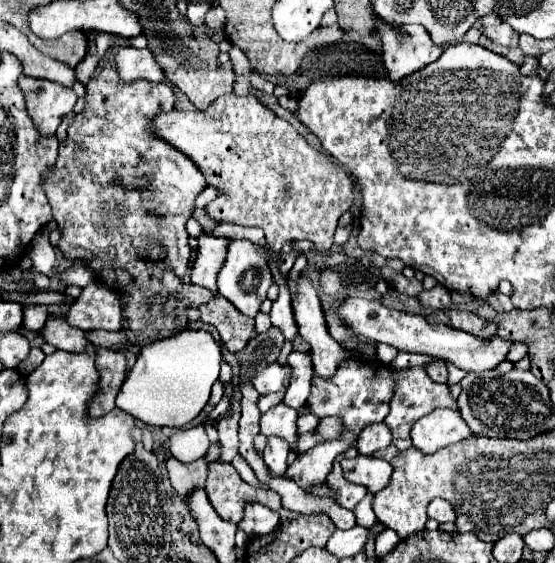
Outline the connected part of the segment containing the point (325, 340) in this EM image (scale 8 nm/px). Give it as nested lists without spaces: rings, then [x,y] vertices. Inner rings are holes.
[[[298,280],[298,296],[292,296],[292,308],[300,336],[310,344],[316,374],[330,378],[346,352],[342,352],[344,348],[330,336],[318,292],[310,284],[310,280]]]

